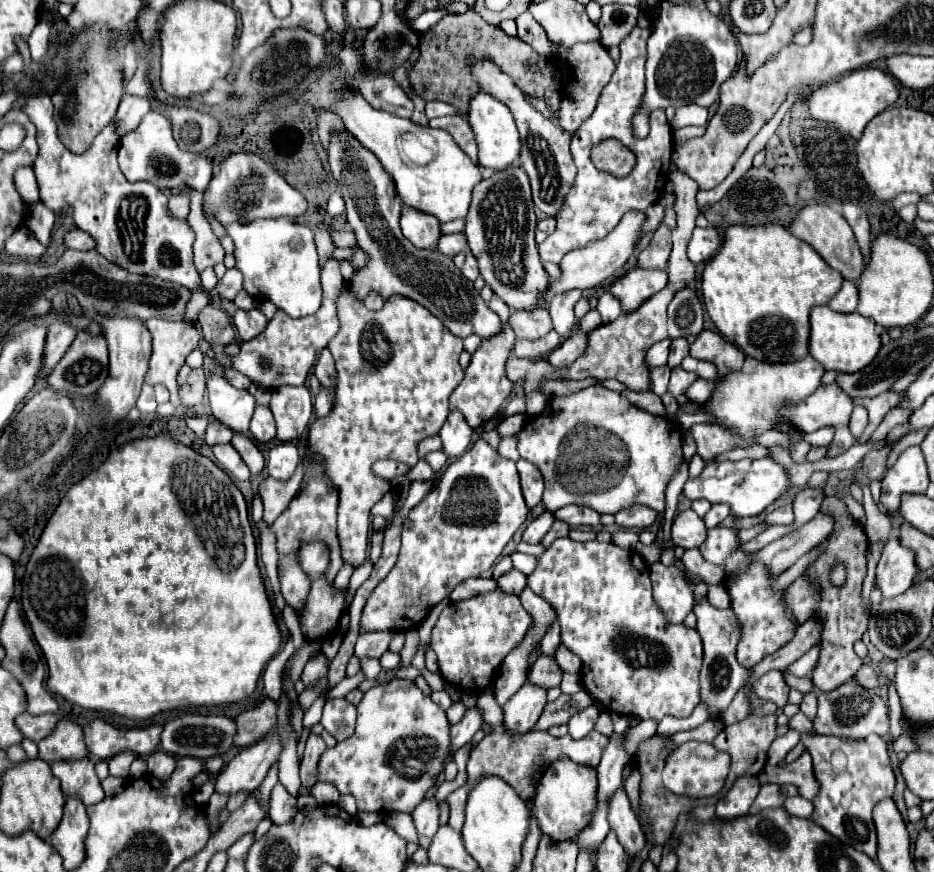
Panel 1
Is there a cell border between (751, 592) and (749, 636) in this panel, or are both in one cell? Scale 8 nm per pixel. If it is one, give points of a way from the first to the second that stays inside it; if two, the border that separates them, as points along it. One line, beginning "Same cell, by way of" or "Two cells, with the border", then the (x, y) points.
Same cell, by way of (751, 614)

